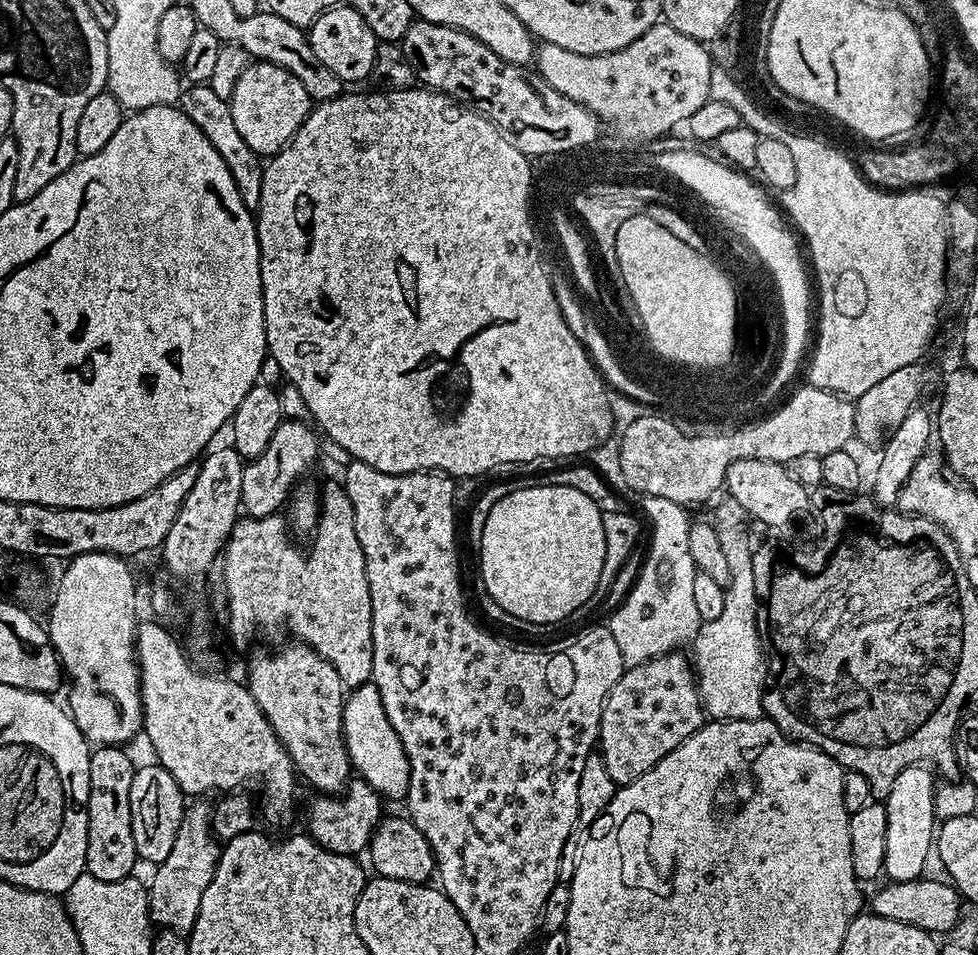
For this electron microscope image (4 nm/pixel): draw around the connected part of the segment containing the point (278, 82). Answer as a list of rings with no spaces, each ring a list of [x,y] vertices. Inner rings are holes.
[[[263,62],[249,63],[242,70],[230,103],[238,134],[262,158],[271,158],[283,150],[314,107],[314,101],[306,94],[306,86],[290,70]]]

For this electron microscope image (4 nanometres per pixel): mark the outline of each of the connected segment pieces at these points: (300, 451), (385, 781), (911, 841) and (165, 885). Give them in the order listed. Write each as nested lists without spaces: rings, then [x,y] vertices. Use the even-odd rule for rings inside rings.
[[[285,419],[278,426],[278,430],[274,430],[270,446],[266,446],[266,450],[262,450],[258,458],[245,463],[240,491],[240,506],[244,516],[275,516],[287,505],[292,489],[303,477],[300,475],[318,459],[318,453],[321,451],[321,441],[317,433],[312,433],[310,429],[312,428],[307,423],[300,420]]]
[[[369,682],[360,684],[347,693],[342,714],[346,750],[352,759],[355,775],[380,793],[381,797],[403,801],[408,795],[410,782],[410,762],[404,753],[402,742],[386,718],[382,706],[382,694],[376,685]]]
[[[913,764],[902,770],[894,778],[894,786],[889,790],[884,804],[886,812],[885,860],[883,875],[889,881],[919,880],[925,875],[928,855],[934,852],[934,837],[938,831],[935,814],[935,794],[937,781],[932,781],[934,772],[931,767]]]
[[[196,798],[185,807],[182,822],[178,822],[178,834],[174,837],[174,850],[160,864],[155,865],[152,884],[147,885],[148,915],[153,925],[164,930],[171,930],[181,934],[192,931],[194,922],[198,918],[198,906],[202,906],[202,894],[206,894],[206,886],[210,886],[210,878],[214,878],[214,870],[220,861],[221,841],[212,833],[213,805],[207,804],[207,799]]]

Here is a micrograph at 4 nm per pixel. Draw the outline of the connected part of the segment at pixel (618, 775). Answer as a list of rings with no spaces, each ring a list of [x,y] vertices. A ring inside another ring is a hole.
[[[680,650],[667,652],[653,660],[625,667],[618,682],[614,682],[602,706],[598,755],[606,766],[606,774],[614,778],[617,786],[634,782],[634,778],[642,778],[642,774],[646,774],[655,764],[662,762],[662,758],[666,758],[670,750],[682,746],[682,742],[686,742],[690,734],[704,727],[706,713],[704,705],[701,704],[697,677],[689,657],[684,657],[684,654]]]

